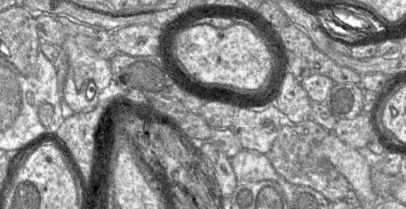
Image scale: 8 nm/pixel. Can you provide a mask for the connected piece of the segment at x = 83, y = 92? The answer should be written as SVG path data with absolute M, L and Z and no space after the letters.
M65 36L61 49L69 60L63 99L74 113L89 112L98 105L101 92L110 85L110 62L78 44L74 37Z

